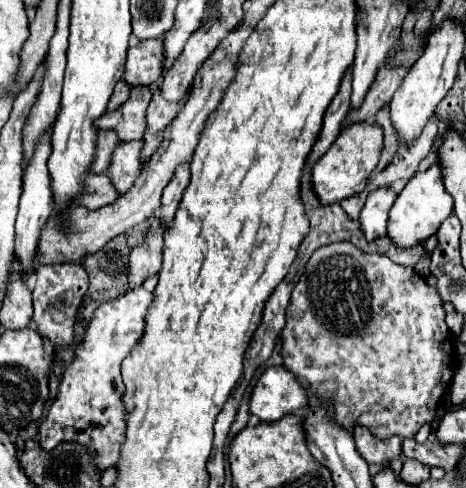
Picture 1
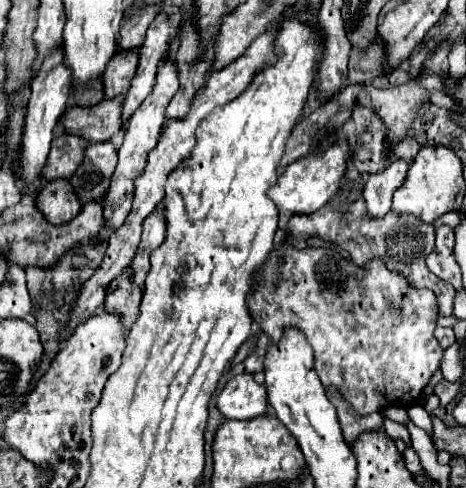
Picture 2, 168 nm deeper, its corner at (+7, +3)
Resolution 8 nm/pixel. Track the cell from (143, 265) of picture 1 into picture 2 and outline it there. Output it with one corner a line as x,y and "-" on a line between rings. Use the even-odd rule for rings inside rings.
127,270
121,278
115,278
109,284
107,298
105,298
105,312
117,314
121,318
121,324
125,326
125,336
129,334
133,322
139,314
139,302
141,302
141,288
131,280
131,270

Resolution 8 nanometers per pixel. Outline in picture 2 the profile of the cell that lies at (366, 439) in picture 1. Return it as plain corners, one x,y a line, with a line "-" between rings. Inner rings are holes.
337,386
327,388
327,398
337,410
339,424
341,424
341,430
343,430
343,438
345,438
347,444
351,444
365,430
383,430
383,416
379,412
359,416
353,410
353,406
349,406
349,402
345,402
345,398
341,398
341,392
337,390

